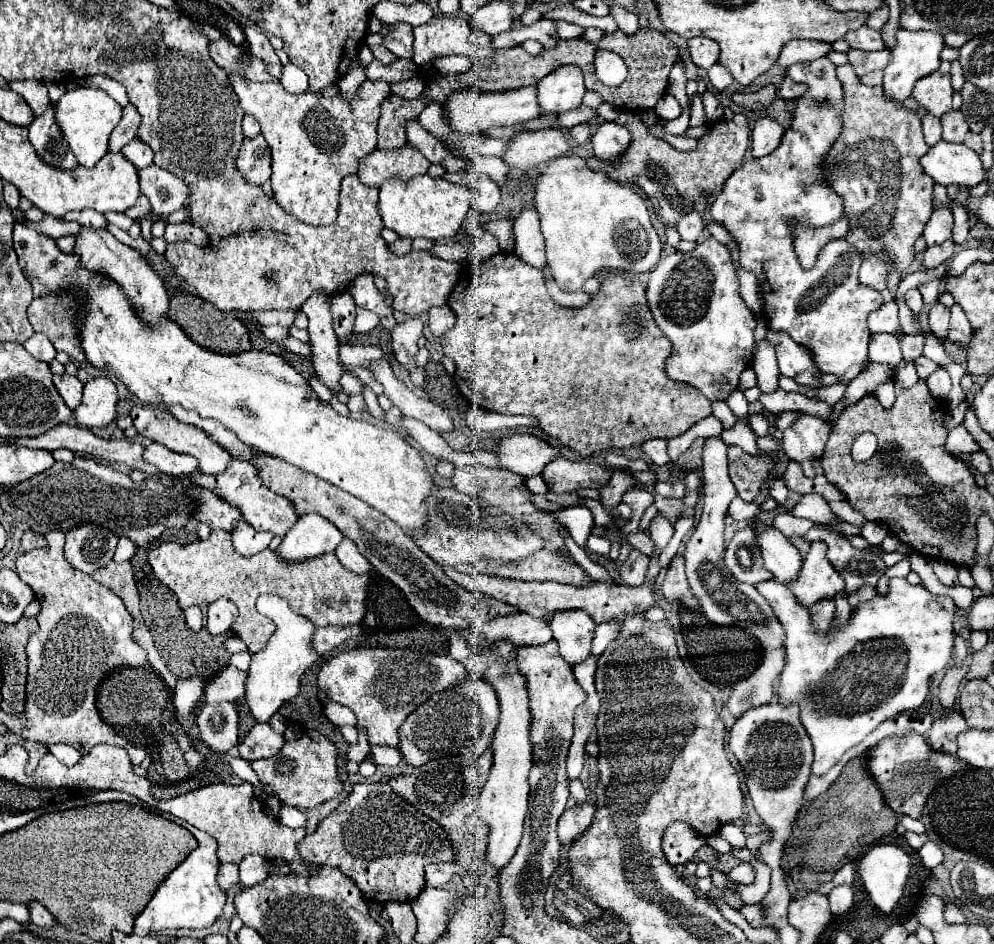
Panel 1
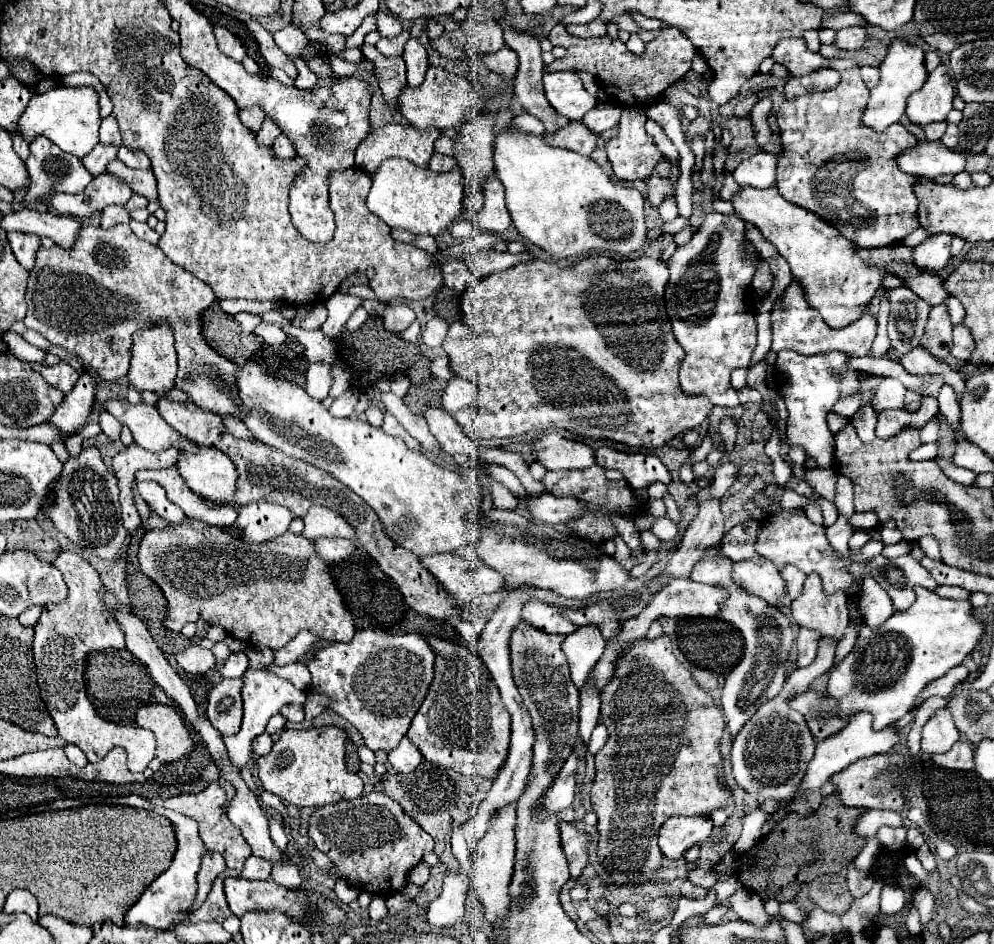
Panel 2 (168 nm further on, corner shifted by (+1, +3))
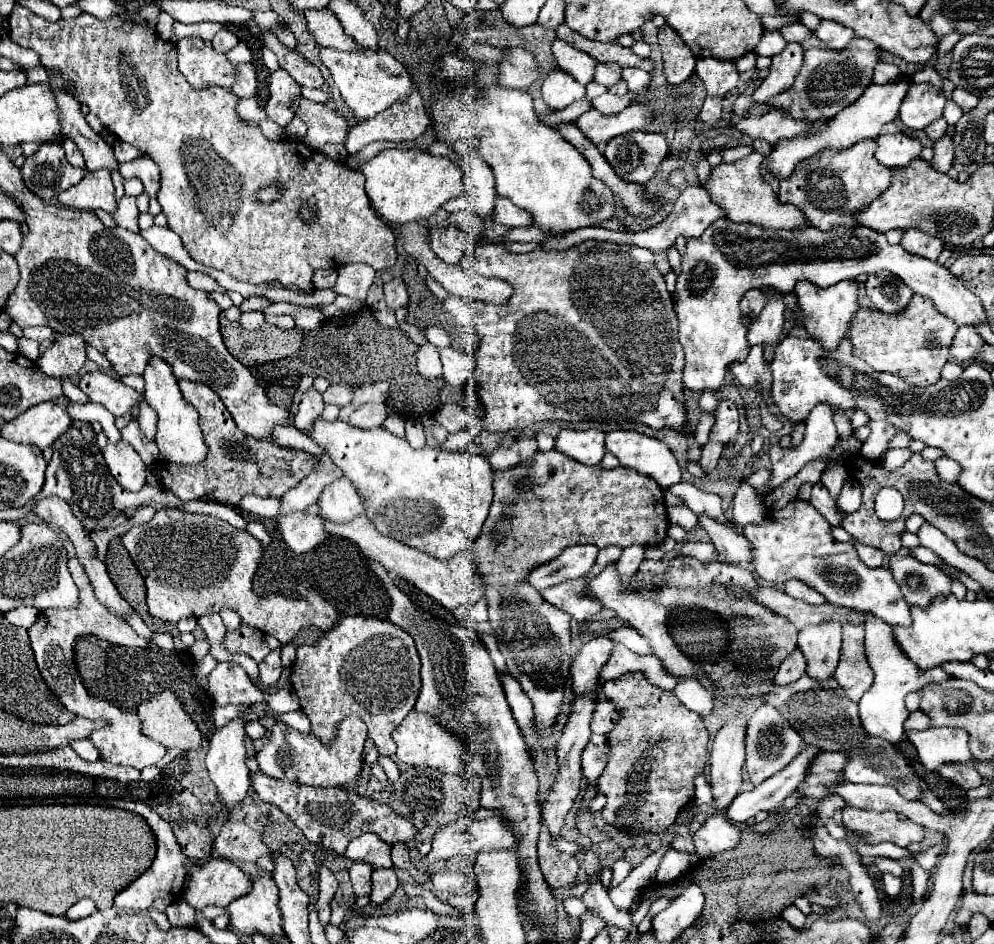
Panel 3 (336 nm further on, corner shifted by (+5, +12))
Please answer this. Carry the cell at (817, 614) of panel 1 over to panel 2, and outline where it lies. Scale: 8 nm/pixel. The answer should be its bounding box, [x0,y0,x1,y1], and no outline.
[796,627,818,667]

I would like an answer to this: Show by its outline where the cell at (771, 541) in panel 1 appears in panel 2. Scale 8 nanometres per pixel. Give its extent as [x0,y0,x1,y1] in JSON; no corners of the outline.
[782,567,806,599]

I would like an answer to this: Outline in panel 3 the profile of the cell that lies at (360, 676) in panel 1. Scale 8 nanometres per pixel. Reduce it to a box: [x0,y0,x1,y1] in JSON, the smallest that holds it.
[290,618,420,756]

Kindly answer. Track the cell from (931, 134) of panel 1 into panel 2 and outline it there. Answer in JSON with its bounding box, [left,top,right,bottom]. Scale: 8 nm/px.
[924,121,946,141]

